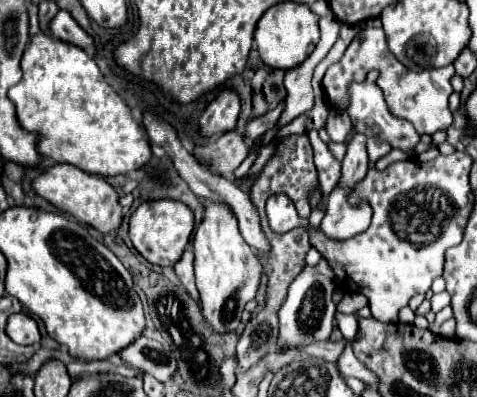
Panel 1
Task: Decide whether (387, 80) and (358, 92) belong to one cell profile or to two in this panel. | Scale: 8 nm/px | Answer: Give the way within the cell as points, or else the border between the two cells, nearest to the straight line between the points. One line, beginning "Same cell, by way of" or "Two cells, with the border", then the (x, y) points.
Two cells, with the border (346, 110), (348, 106), (348, 85), (355, 82), (364, 82), (370, 71), (376, 70), (378, 71), (376, 85), (383, 92), (390, 113), (400, 118)

